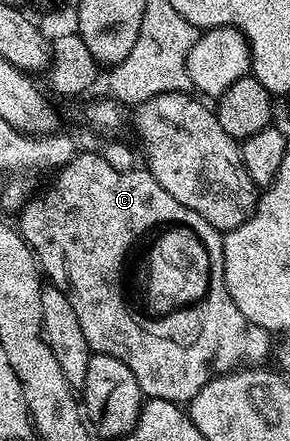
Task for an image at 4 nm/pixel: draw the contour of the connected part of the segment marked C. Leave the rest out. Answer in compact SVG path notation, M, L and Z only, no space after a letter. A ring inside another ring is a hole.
M83 151L76 152L75 156L72 158L70 162L68 162L67 165L64 165L61 169L58 170L52 176L51 178L51 186L48 187L47 190L44 191L44 193L37 192L28 200L27 204L24 205L21 212L18 214L19 221L17 220L17 228L19 230L19 233L22 235L24 241L27 242L28 247L31 248L32 253L35 254L35 260L39 263L39 268L42 270L42 272L45 274L46 280L50 282L50 284L56 285L59 290L62 291L66 295L66 297L69 299L69 303L73 303L73 311L77 311L77 319L81 323L81 331L85 331L85 339L89 339L89 347L91 348L92 353L104 353L105 355L113 355L113 359L121 359L121 363L125 363L125 367L129 367L129 371L133 371L133 375L137 375L137 383L141 387L141 391L143 394L145 394L148 398L156 397L157 399L165 399L166 401L174 401L176 403L187 403L190 402L191 397L193 395L197 395L197 391L201 391L201 387L205 387L205 383L209 383L212 379L212 377L216 375L222 375L225 373L230 373L232 370L236 368L240 363L242 363L244 366L247 367L259 367L264 364L263 361L267 357L267 345L265 342L263 342L263 337L265 337L264 330L262 329L256 329L256 328L247 328L247 329L239 329L235 333L235 337L237 340L240 341L241 344L247 345L252 341L252 345L248 347L248 349L242 349L239 345L231 345L227 346L227 340L231 337L231 329L235 329L238 327L238 325L242 326L244 324L243 316L241 315L241 311L237 307L237 303L233 303L233 299L229 295L229 291L227 290L227 284L225 283L225 267L223 266L223 237L221 236L220 230L215 229L212 227L209 223L205 223L205 219L201 219L201 215L197 215L197 211L189 211L189 207L185 207L181 203L177 203L177 199L173 199L173 195L169 195L169 191L165 191L165 187L161 187L161 183L157 183L157 179L153 179L153 175L151 173L148 173L144 171L142 168L137 167L133 171L125 171L122 173L121 171L113 171L113 167L109 167L109 163L105 160L105 158L102 157L98 152L95 153L83 153ZM160 229L161 232L163 232L163 235L180 235L184 238L186 237L205 237L205 241L207 241L207 245L209 245L209 249L211 249L211 266L215 268L214 277L213 277L213 297L215 293L215 321L162 321L161 318L159 318L159 315L156 315L154 312L146 311L147 313L143 313L142 305L145 305L145 301L142 301L139 297L134 297L131 292L134 291L135 285L131 280L136 280L136 277L138 277L138 280L140 282L145 283L145 267L140 268L141 266L141 255L149 255L150 253L156 252L157 245L156 242L153 240L151 241L143 241L147 237L147 233L155 233Z

